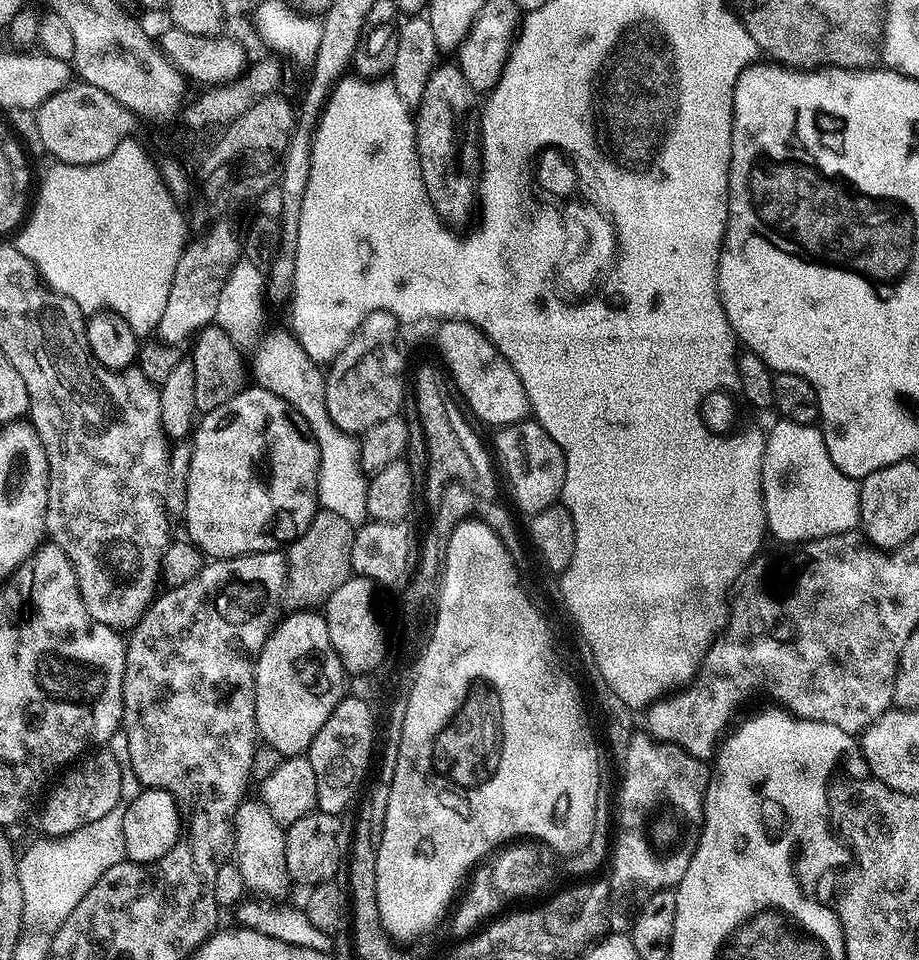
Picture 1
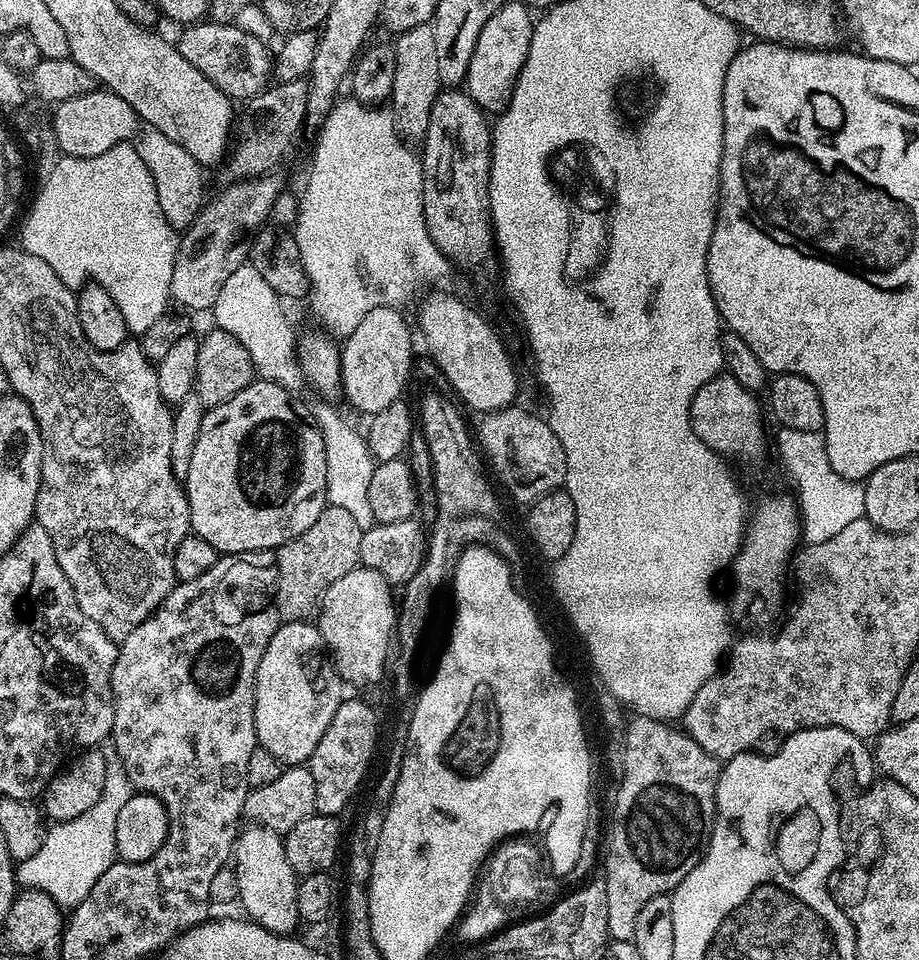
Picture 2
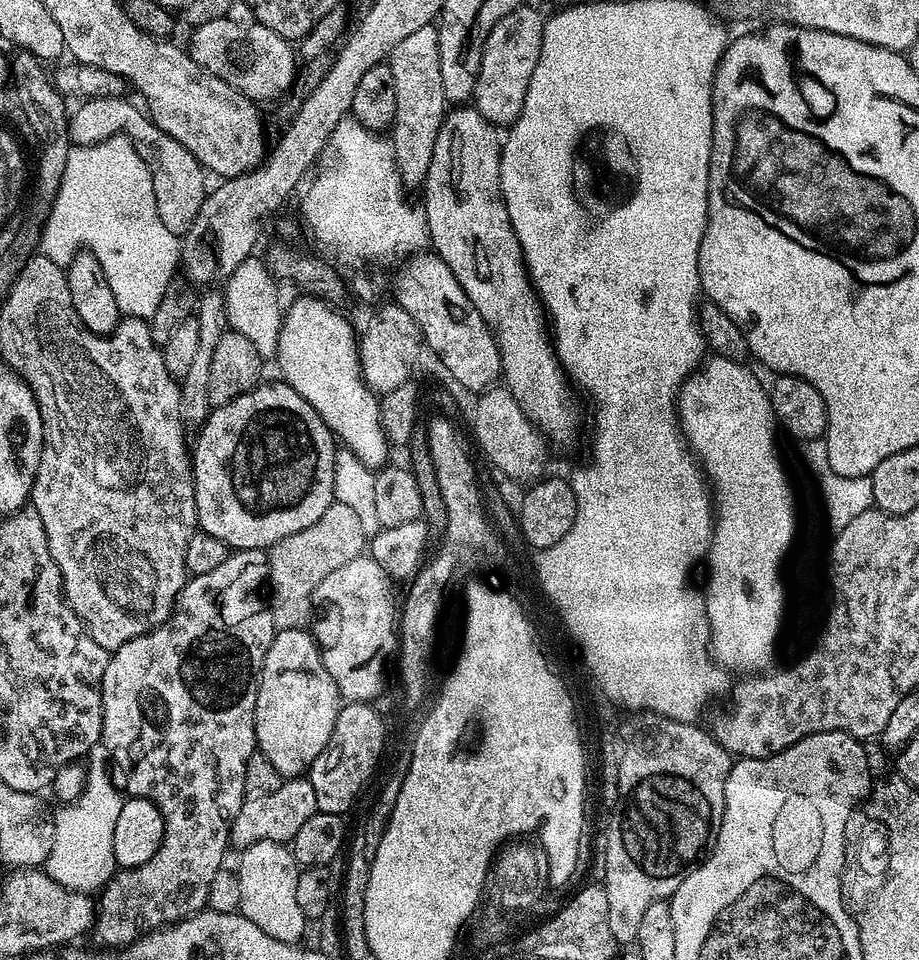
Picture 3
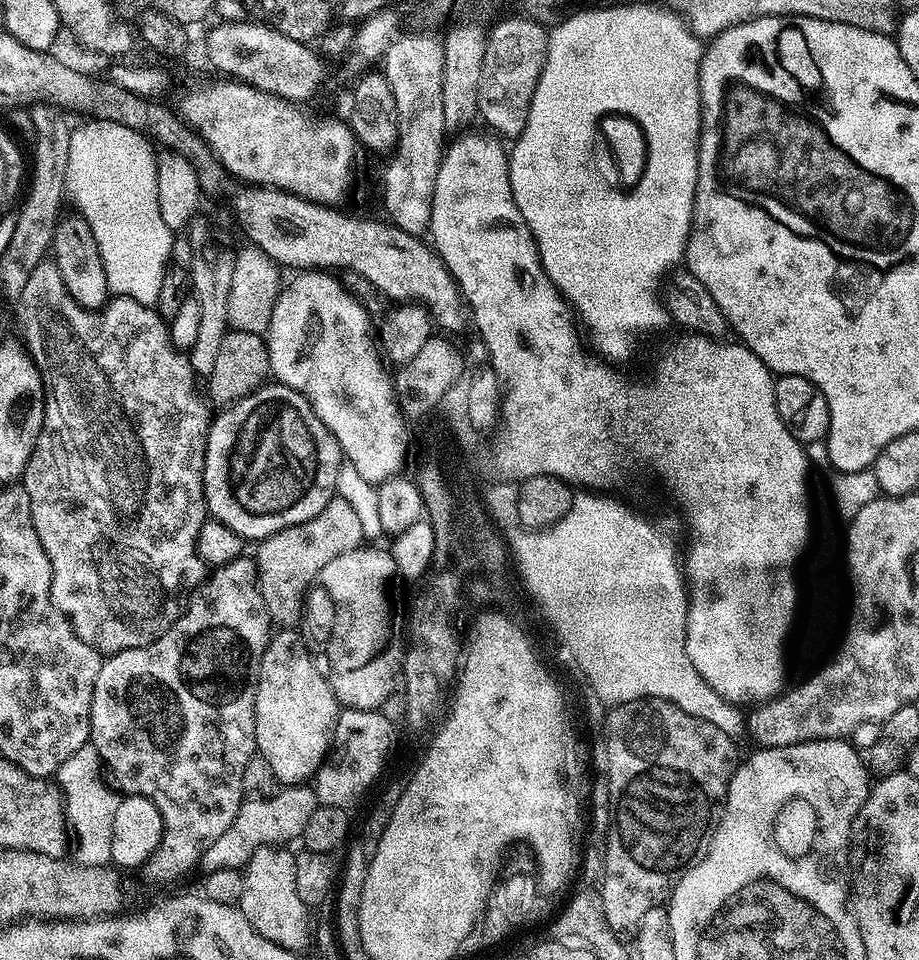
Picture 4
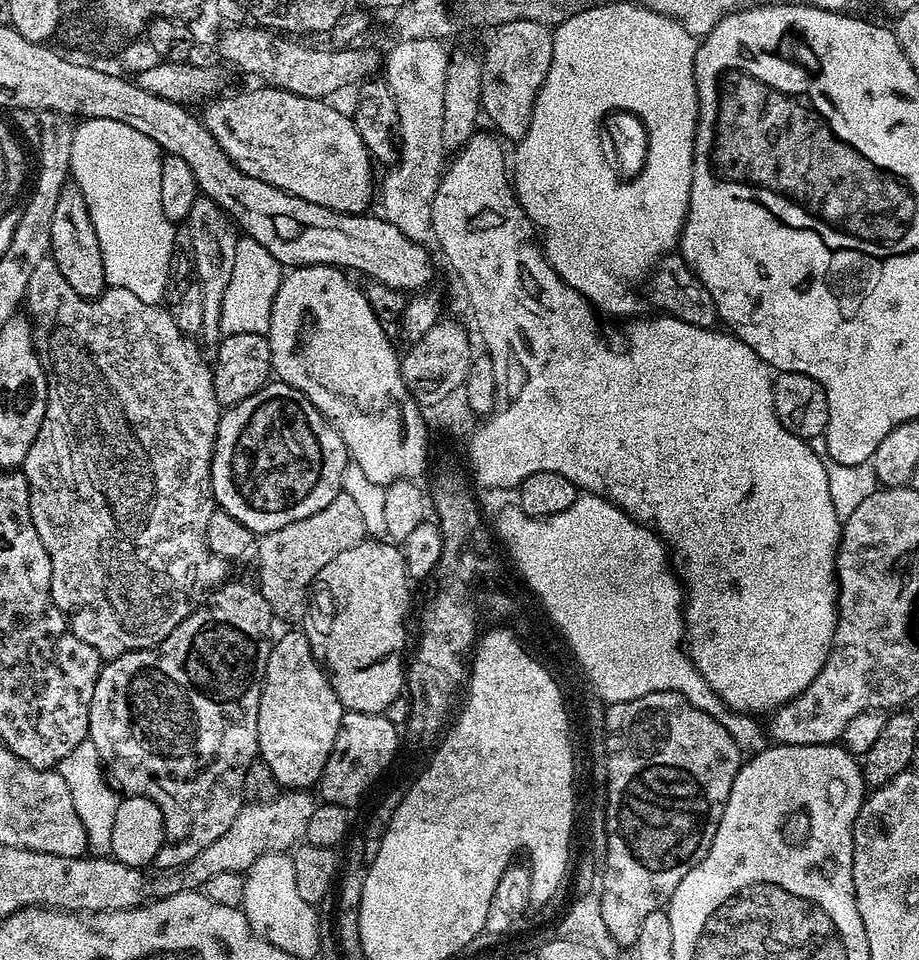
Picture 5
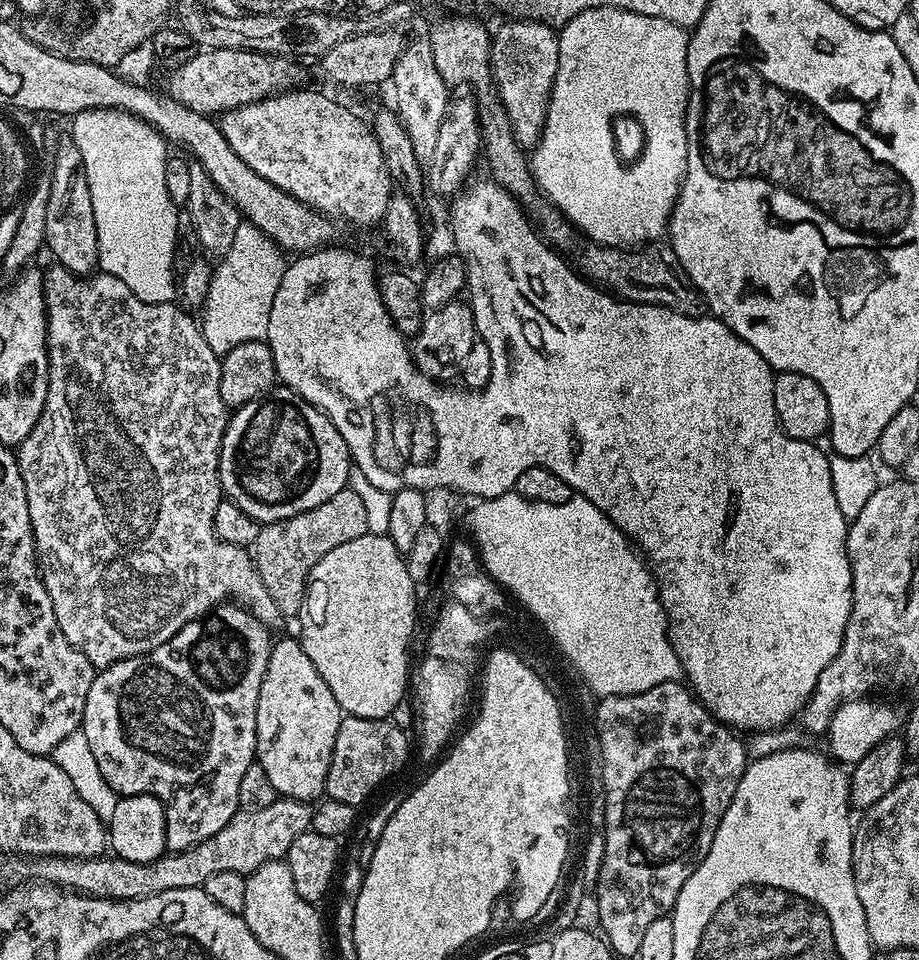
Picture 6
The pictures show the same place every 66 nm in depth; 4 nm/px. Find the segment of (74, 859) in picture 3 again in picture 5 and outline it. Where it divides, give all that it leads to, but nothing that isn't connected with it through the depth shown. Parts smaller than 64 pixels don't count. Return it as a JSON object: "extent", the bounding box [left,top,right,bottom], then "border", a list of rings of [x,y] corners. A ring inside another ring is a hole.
{"extent":[58,739,121,857],"border":[[[86,739],[77,748],[70,750],[70,754],[62,758],[58,771],[70,790],[70,798],[74,798],[74,810],[78,810],[78,818],[82,818],[89,849],[97,857],[107,857],[112,850],[110,834],[114,834],[114,814],[118,814],[121,797],[106,775],[98,750],[94,750],[94,742]]]}

